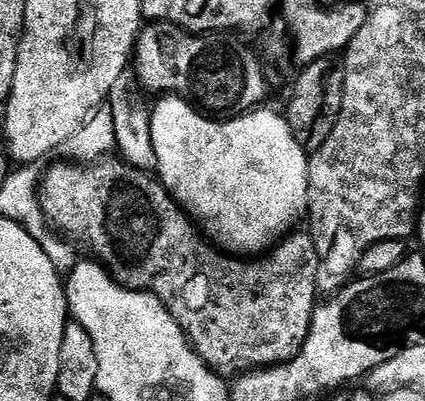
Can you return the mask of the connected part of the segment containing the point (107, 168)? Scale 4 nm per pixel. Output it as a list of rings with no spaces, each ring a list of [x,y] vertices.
[[[107,157],[98,160],[96,163],[61,162],[56,164],[55,167],[50,167],[47,171],[44,171],[40,179],[38,203],[42,207],[42,213],[46,217],[47,224],[51,228],[56,229],[57,234],[73,241],[75,244],[86,242],[87,249],[94,254],[91,256],[101,263],[122,287],[126,287],[129,291],[148,291],[151,295],[156,296],[168,309],[168,313],[178,322],[180,329],[186,334],[186,339],[196,354],[217,375],[237,377],[248,371],[256,371],[259,367],[275,367],[277,363],[286,363],[288,360],[297,357],[310,332],[310,322],[314,316],[316,296],[318,295],[318,286],[316,285],[318,254],[316,253],[314,239],[309,233],[302,233],[302,235],[294,235],[298,233],[287,234],[277,246],[265,252],[261,257],[250,257],[247,259],[235,257],[229,253],[223,253],[199,234],[189,214],[175,203],[170,192],[162,186],[161,182],[153,174],[140,171],[137,167],[133,167],[131,163],[122,162],[121,158],[118,157]]]

